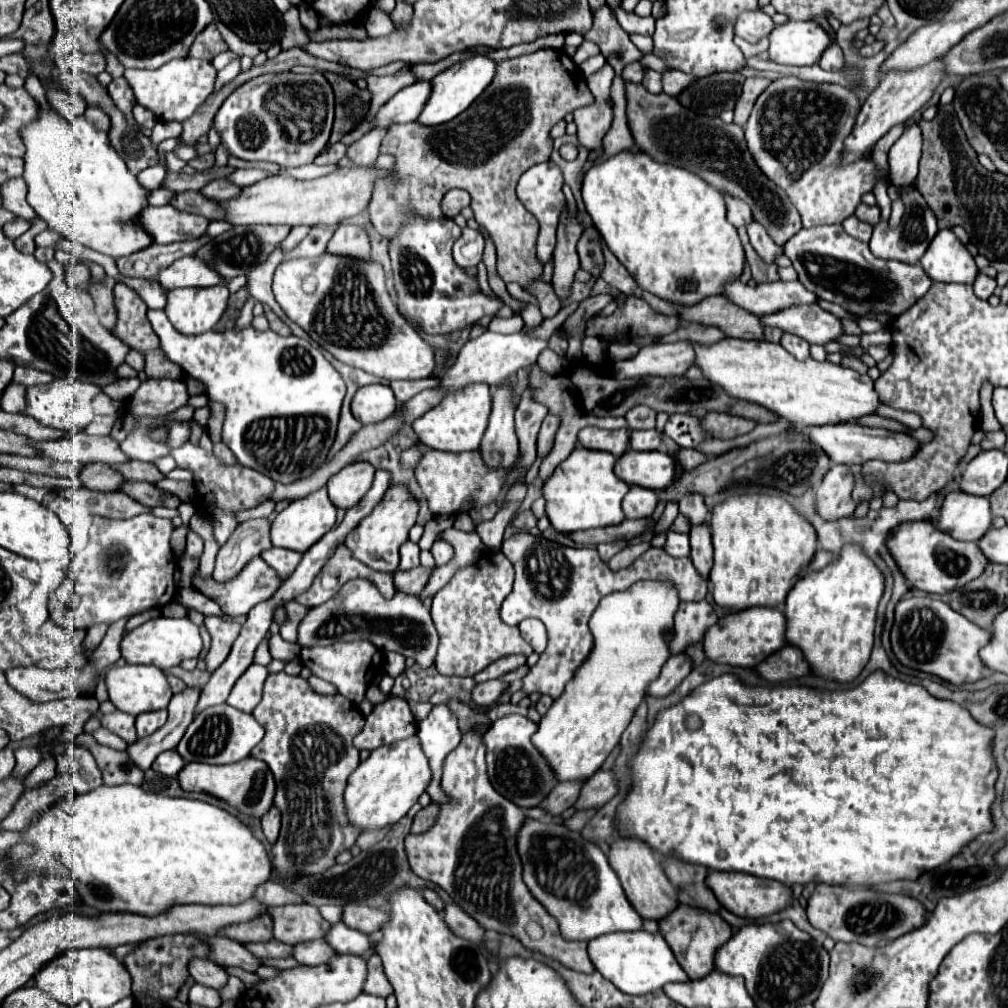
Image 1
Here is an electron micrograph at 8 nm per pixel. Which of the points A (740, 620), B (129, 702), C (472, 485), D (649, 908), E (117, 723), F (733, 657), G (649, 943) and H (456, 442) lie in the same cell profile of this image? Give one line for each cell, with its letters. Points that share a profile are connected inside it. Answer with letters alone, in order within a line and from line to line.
A F
B
C
D
E
G
H

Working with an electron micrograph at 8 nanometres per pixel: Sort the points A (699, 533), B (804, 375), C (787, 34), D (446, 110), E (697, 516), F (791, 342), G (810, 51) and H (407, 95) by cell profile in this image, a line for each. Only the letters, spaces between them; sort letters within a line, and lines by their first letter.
A
B
C G
D
E
F
H

